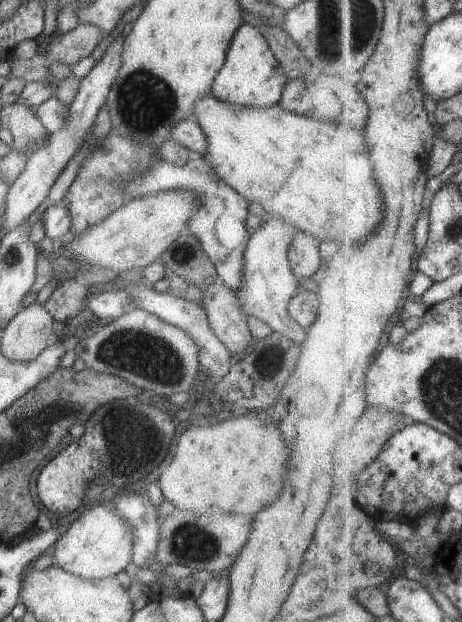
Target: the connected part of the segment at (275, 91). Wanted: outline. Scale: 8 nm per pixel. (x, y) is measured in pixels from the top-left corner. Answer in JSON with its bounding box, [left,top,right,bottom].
[211,23,288,108]

